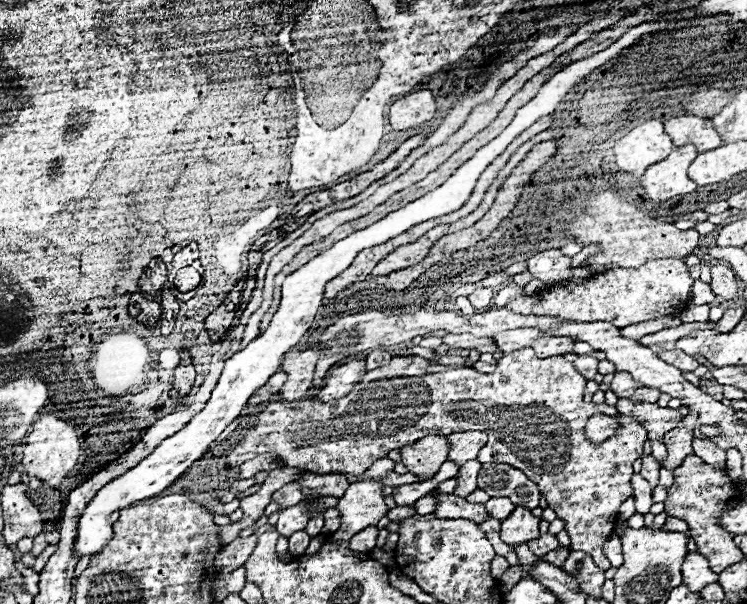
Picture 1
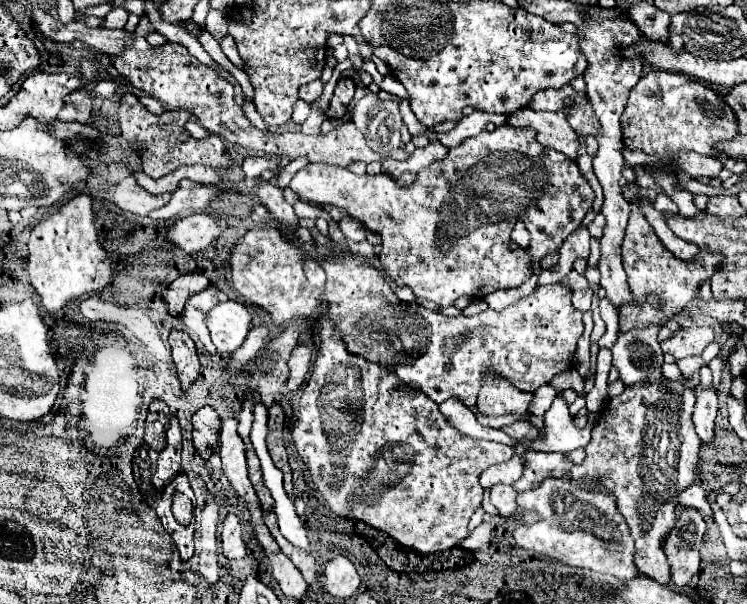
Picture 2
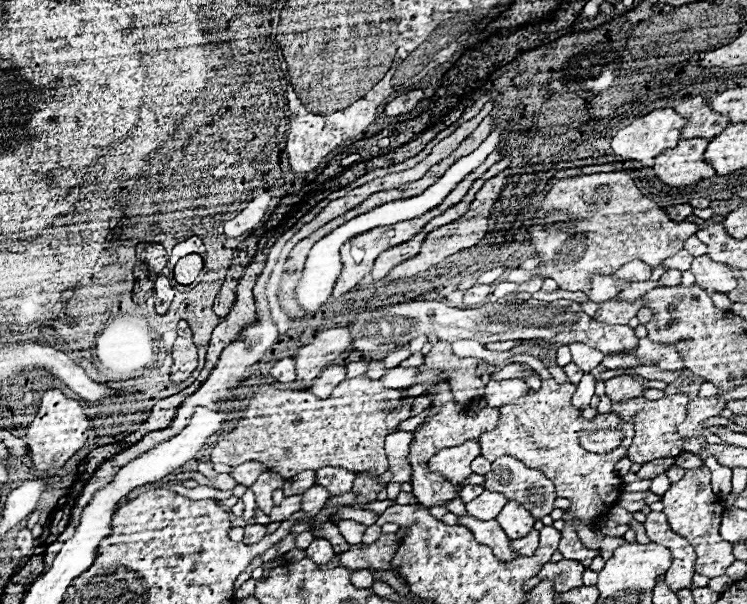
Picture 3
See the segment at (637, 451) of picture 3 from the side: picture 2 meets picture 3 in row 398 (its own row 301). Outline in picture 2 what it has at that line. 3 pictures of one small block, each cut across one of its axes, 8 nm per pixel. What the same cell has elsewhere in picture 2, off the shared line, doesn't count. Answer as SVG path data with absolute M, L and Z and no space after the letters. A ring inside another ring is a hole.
M638 190L638 198L630 202L632 214L628 224L634 224L634 228L626 228L624 244L622 244L622 260L624 268L628 274L628 286L634 296L634 304L622 304L618 308L620 316L620 332L628 332L630 328L646 328L650 324L654 326L664 326L668 320L672 320L676 314L680 314L686 304L696 296L696 290L722 266L724 256L720 252L698 252L690 262L684 262L676 258L672 252L664 248L662 242L654 242L654 236L646 232L646 224L642 224L642 208L640 202L656 202L656 192L654 190ZM646 296L656 296L660 300L660 308L654 308Z

